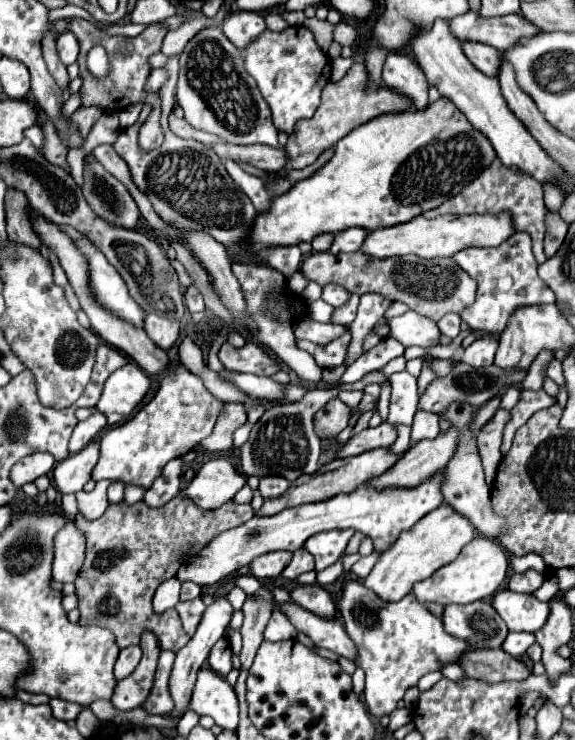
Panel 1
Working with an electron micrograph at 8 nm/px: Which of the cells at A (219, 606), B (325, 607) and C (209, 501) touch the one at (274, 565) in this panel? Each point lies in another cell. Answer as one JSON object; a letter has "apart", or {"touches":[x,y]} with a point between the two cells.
{"A":"apart","B":"apart","C":"apart"}

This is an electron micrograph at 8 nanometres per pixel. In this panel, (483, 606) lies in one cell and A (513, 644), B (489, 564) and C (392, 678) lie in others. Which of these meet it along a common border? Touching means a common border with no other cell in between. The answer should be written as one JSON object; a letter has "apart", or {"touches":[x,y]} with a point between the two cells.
{"A":{"touches":[504,640]},"B":{"touches":[467,603]},"C":{"touches":[454,635]}}

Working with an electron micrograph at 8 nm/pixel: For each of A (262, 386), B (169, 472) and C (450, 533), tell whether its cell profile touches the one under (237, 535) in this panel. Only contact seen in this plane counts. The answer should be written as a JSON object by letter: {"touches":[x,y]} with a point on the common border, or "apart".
{"A":"apart","B":"apart","C":{"touches":[411,527]}}

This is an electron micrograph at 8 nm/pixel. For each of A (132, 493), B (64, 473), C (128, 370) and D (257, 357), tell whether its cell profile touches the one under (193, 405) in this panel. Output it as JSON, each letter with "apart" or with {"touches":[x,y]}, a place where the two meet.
{"A":{"touches":[136,485]},"B":{"touches":[98,458]},"C":{"touches":[121,423]},"D":"apart"}

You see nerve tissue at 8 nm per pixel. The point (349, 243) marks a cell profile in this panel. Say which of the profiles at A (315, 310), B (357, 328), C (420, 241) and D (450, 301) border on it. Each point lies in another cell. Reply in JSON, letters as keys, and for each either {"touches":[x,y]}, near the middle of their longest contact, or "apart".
{"A":"apart","B":"apart","C":{"touches":[364,240]},"D":{"touches":[343,252]}}

